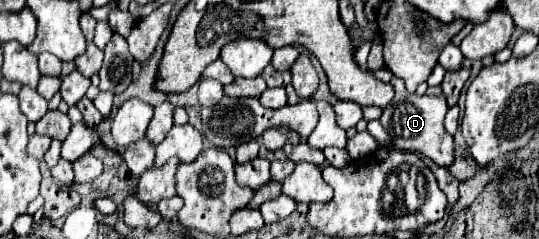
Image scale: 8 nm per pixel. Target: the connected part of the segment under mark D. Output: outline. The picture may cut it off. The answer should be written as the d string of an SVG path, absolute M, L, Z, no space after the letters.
M391 78L391 84L395 88L393 100L383 108L381 124L391 136L391 144L399 150L409 150L409 152L419 152L423 156L433 158L439 166L451 166L453 162L453 136L445 132L443 128L443 118L447 112L447 102L445 96L417 96L409 94L405 90L405 84L401 78Z

